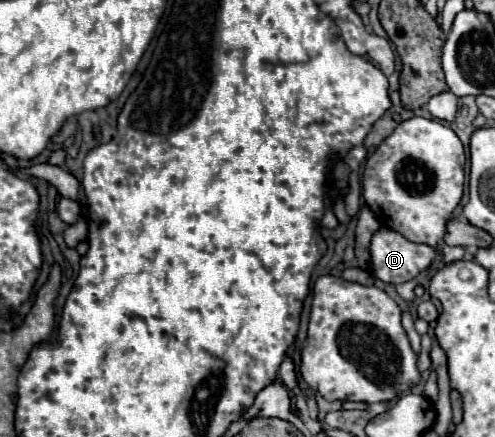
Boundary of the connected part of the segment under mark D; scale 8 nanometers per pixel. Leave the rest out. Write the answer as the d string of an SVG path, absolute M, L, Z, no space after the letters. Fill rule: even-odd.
M381 228L371 240L371 270L389 284L401 284L429 268L435 250L425 244L413 244L395 230Z

